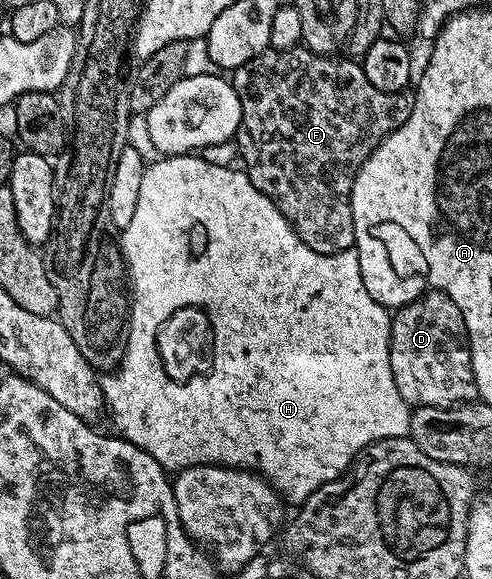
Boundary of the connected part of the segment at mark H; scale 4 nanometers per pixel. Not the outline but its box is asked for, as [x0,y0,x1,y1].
[110,161,410,505]

